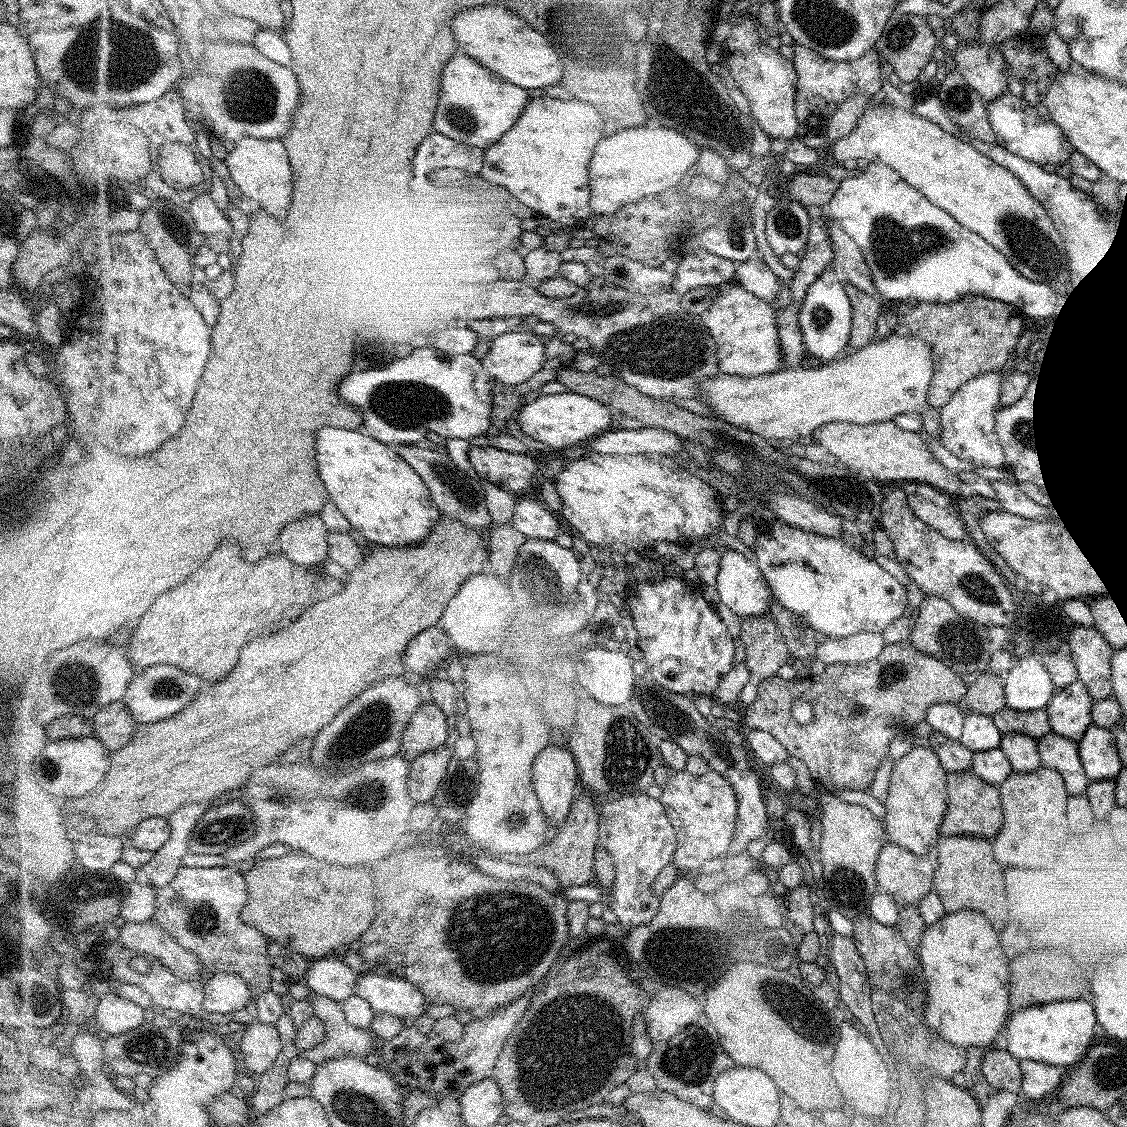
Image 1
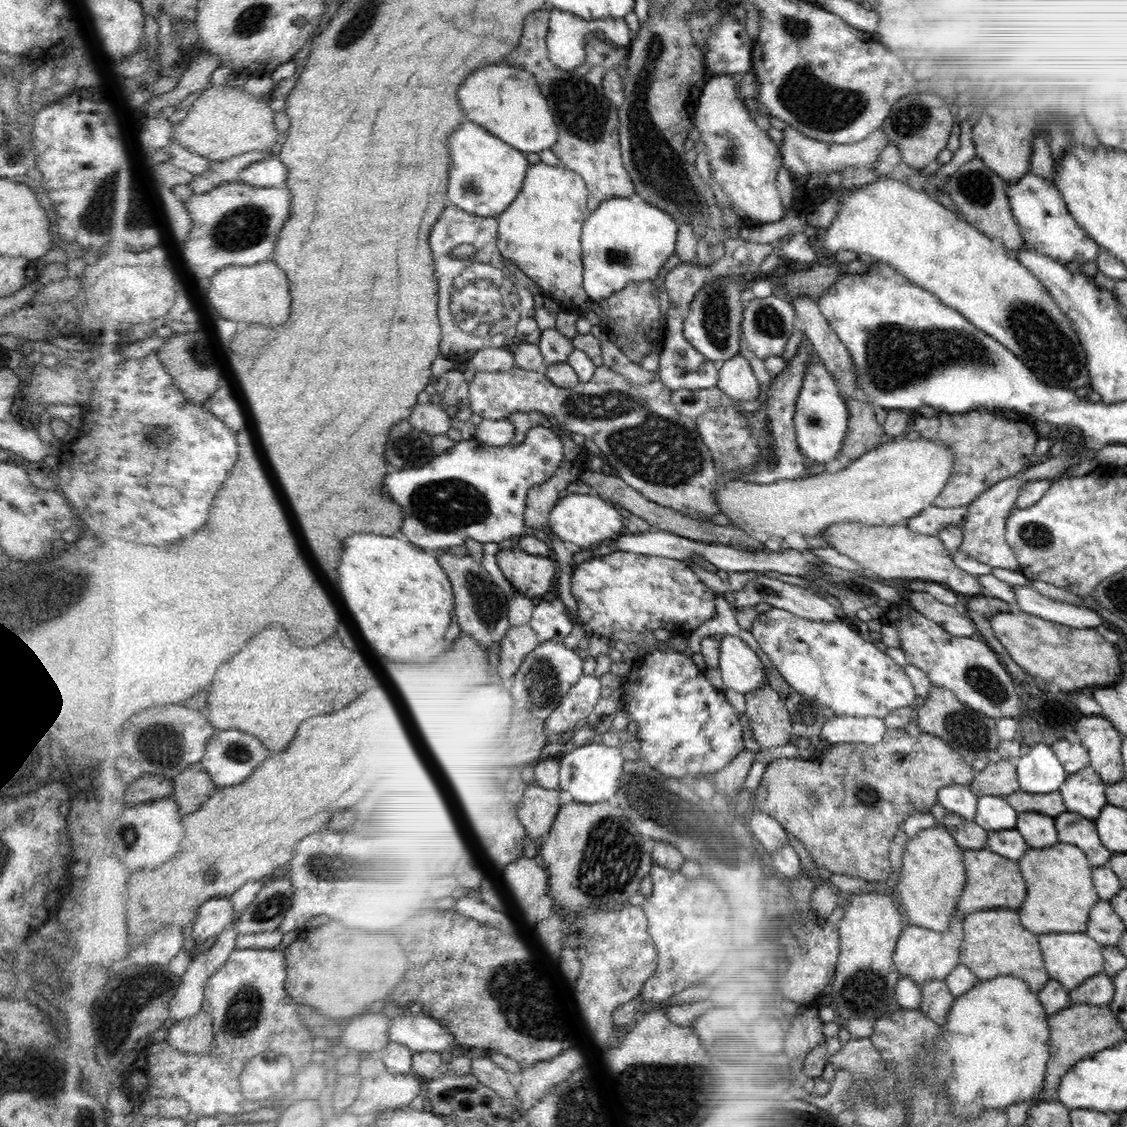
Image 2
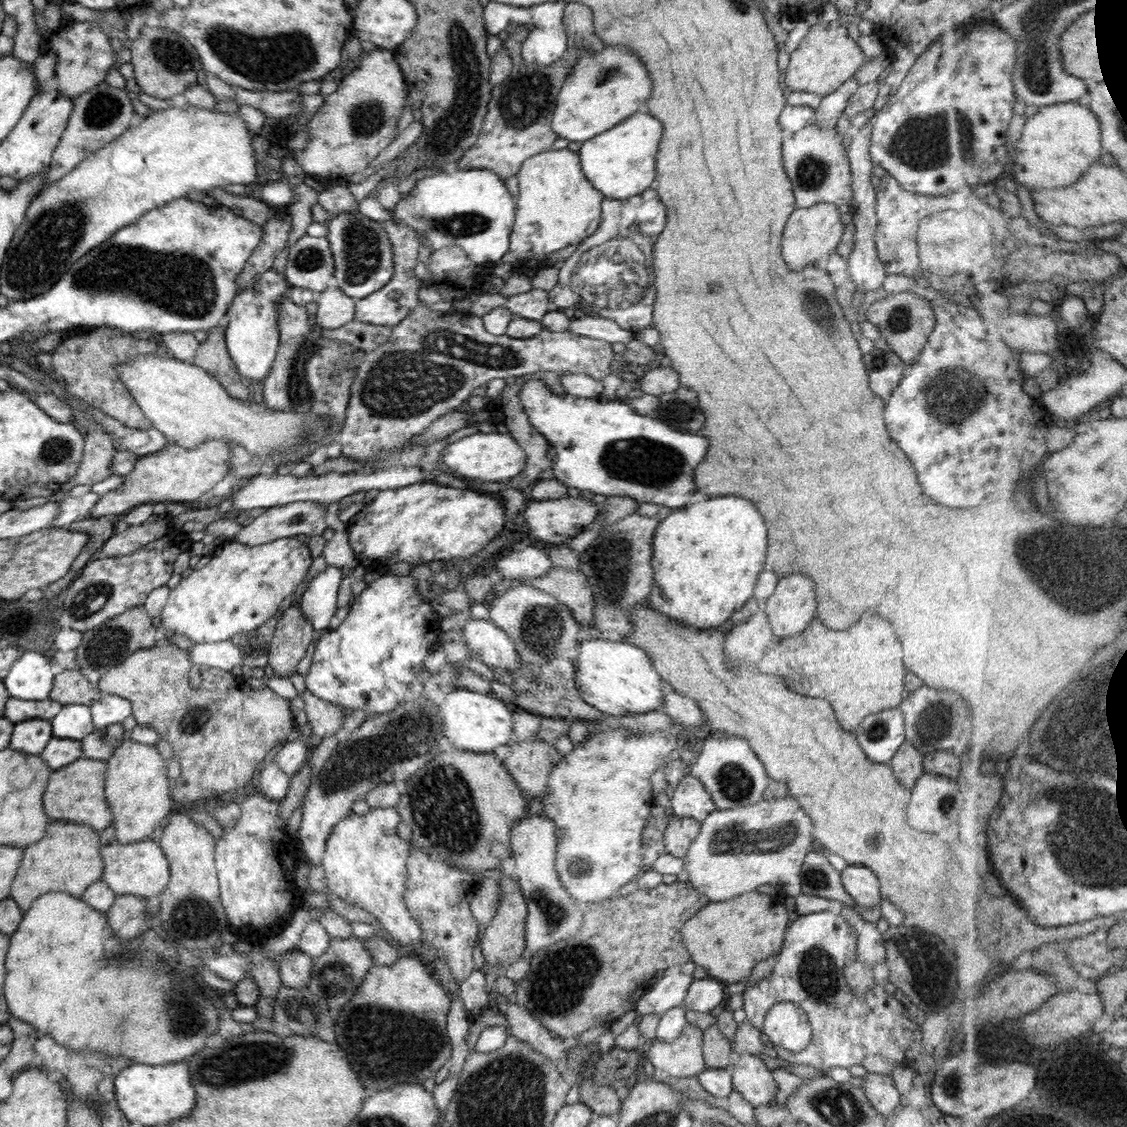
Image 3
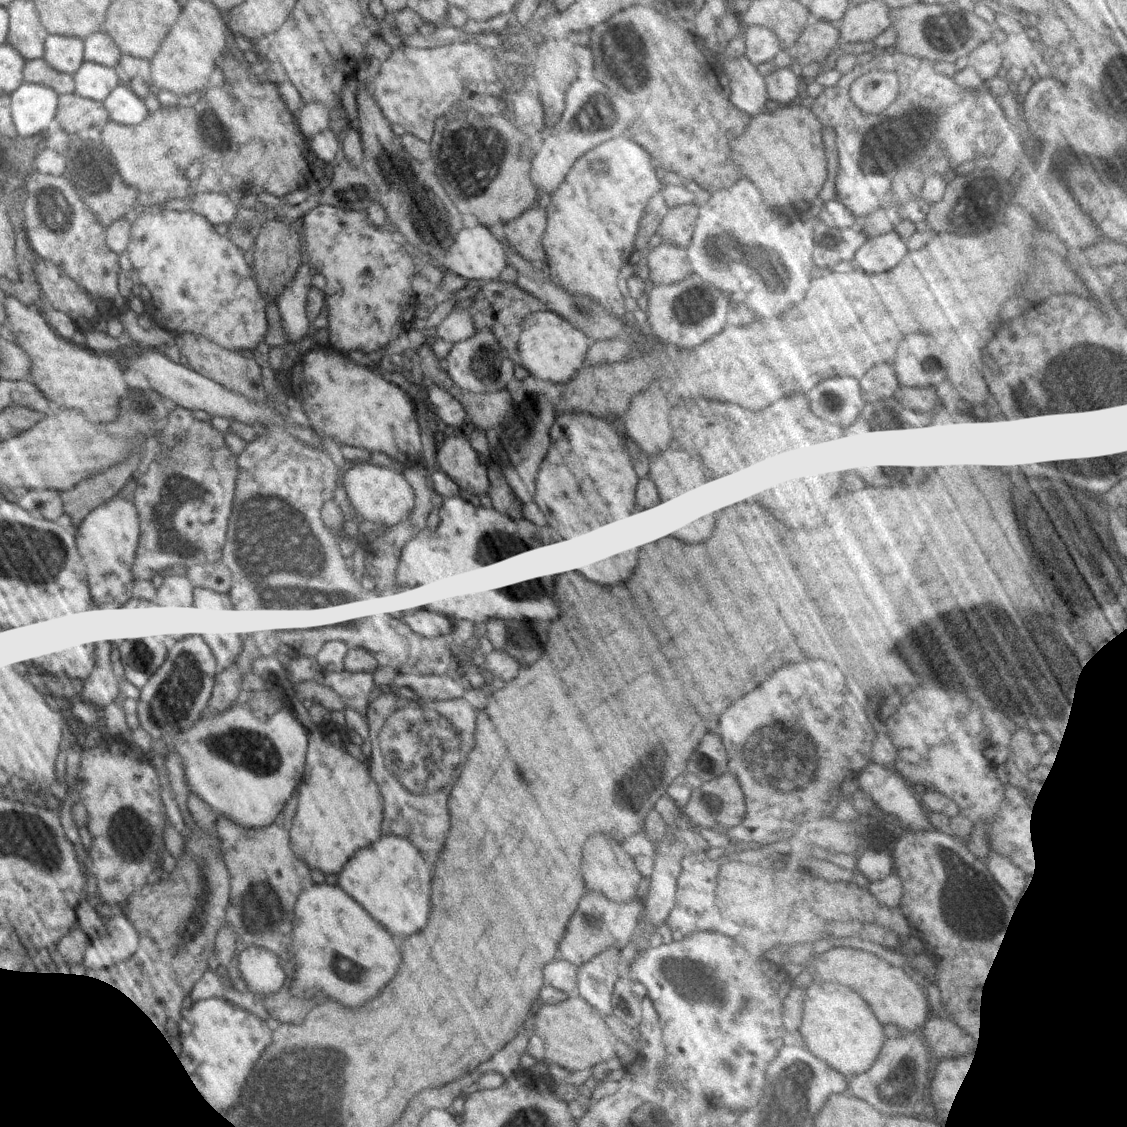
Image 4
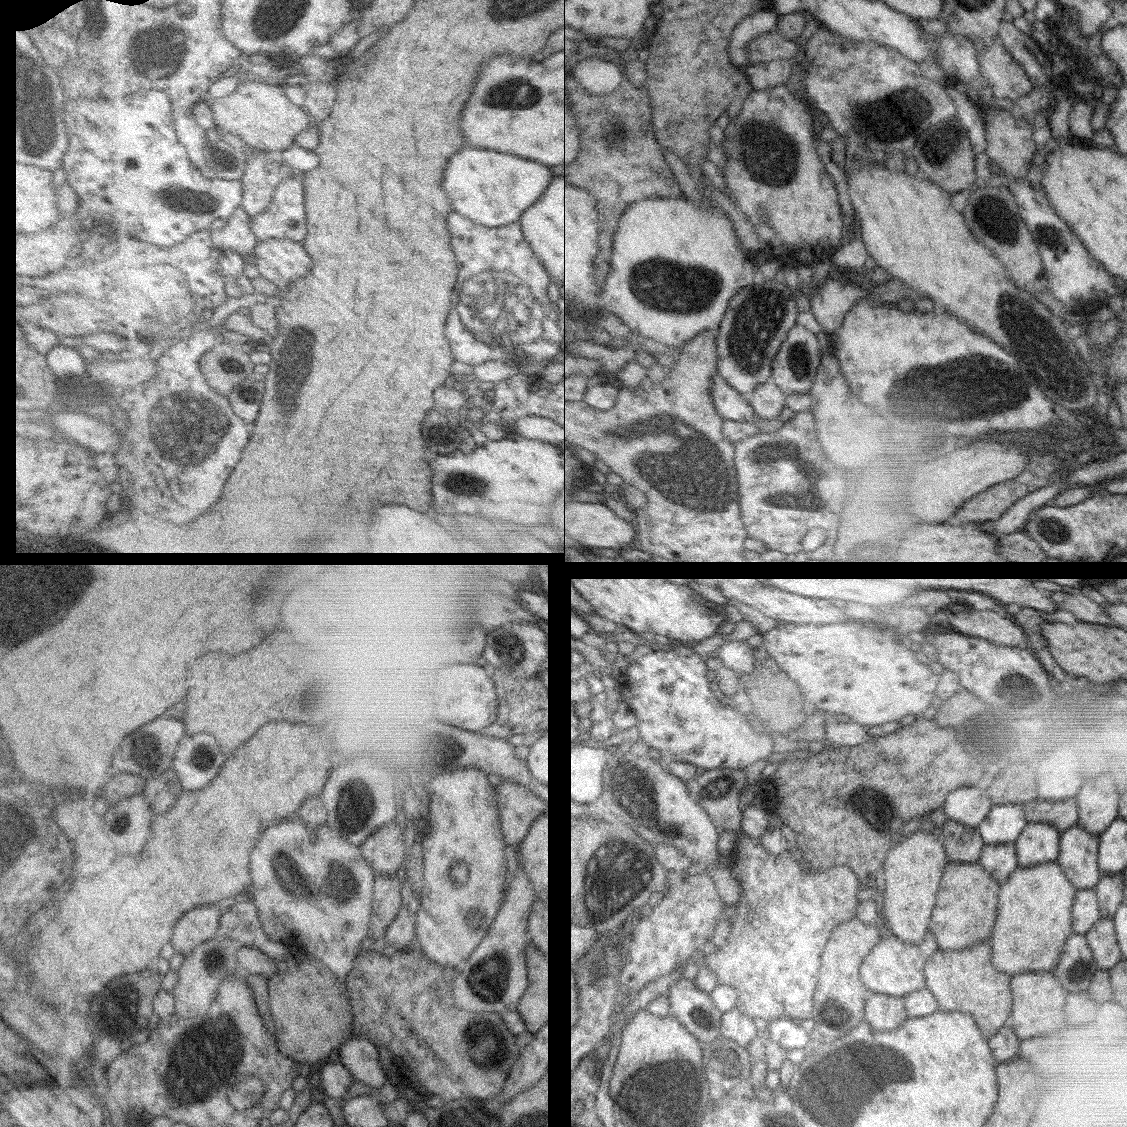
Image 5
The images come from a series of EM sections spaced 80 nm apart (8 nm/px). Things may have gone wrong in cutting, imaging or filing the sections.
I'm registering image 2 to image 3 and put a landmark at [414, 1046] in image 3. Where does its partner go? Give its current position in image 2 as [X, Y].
[642, 1100]

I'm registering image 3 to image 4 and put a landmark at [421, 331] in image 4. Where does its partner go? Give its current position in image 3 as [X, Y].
[455, 615]

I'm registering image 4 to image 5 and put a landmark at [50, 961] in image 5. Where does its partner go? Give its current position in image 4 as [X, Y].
[1029, 261]

